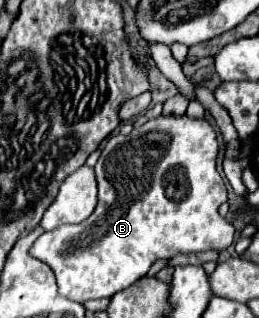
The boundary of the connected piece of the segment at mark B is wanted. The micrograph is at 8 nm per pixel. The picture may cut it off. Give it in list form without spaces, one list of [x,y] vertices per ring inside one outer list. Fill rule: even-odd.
[[[161,114],[143,126],[133,128],[127,136],[109,136],[95,164],[99,202],[89,220],[43,232],[29,248],[29,254],[53,270],[61,296],[85,302],[93,298],[109,298],[115,292],[125,290],[145,276],[157,258],[173,258],[181,252],[187,254],[211,248],[225,250],[233,242],[235,228],[217,212],[217,208],[227,200],[225,182],[217,172],[217,156],[219,142],[211,124],[189,116]]]

